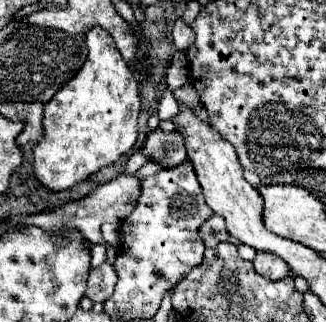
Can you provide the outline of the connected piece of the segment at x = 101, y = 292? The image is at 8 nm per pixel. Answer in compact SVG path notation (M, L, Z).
M102 264L100 268L94 268L88 276L88 288L86 288L86 296L92 302L104 302L116 286L116 270L112 268L112 264Z

